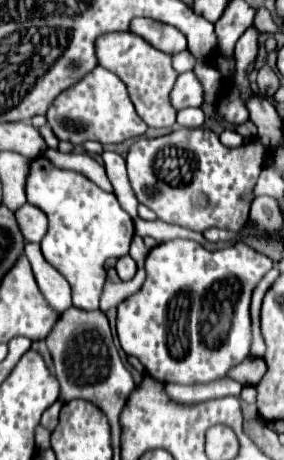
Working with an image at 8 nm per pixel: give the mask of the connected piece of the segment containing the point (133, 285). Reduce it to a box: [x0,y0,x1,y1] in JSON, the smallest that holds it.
[100,269,146,313]

